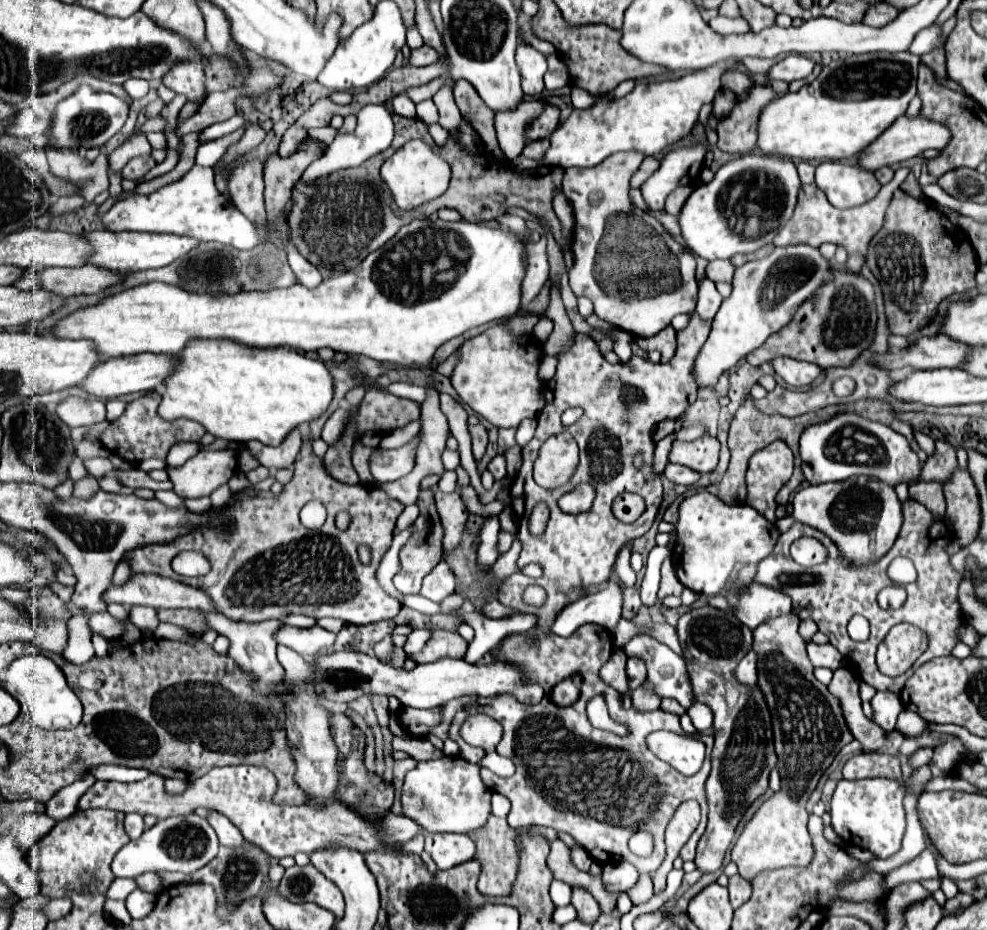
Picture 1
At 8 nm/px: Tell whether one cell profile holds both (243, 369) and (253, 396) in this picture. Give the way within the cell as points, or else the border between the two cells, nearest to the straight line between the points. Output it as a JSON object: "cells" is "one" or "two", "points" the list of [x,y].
{"cells":"one","points":[[247,382]]}

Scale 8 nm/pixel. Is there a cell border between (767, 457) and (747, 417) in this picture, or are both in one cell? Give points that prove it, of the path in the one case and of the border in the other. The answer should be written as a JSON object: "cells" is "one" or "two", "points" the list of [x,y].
{"cells":"two","points":[[747,491],[745,475],[751,456],[769,446],[772,442],[781,440],[793,450],[795,467],[791,480],[780,489],[776,496]]}

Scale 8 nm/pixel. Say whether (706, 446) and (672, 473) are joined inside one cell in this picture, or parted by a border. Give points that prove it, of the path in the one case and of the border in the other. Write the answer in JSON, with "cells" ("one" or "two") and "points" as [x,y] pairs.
{"cells":"two","points":[[669,463],[687,466],[688,468],[691,468],[692,470],[699,472],[703,477]]}

